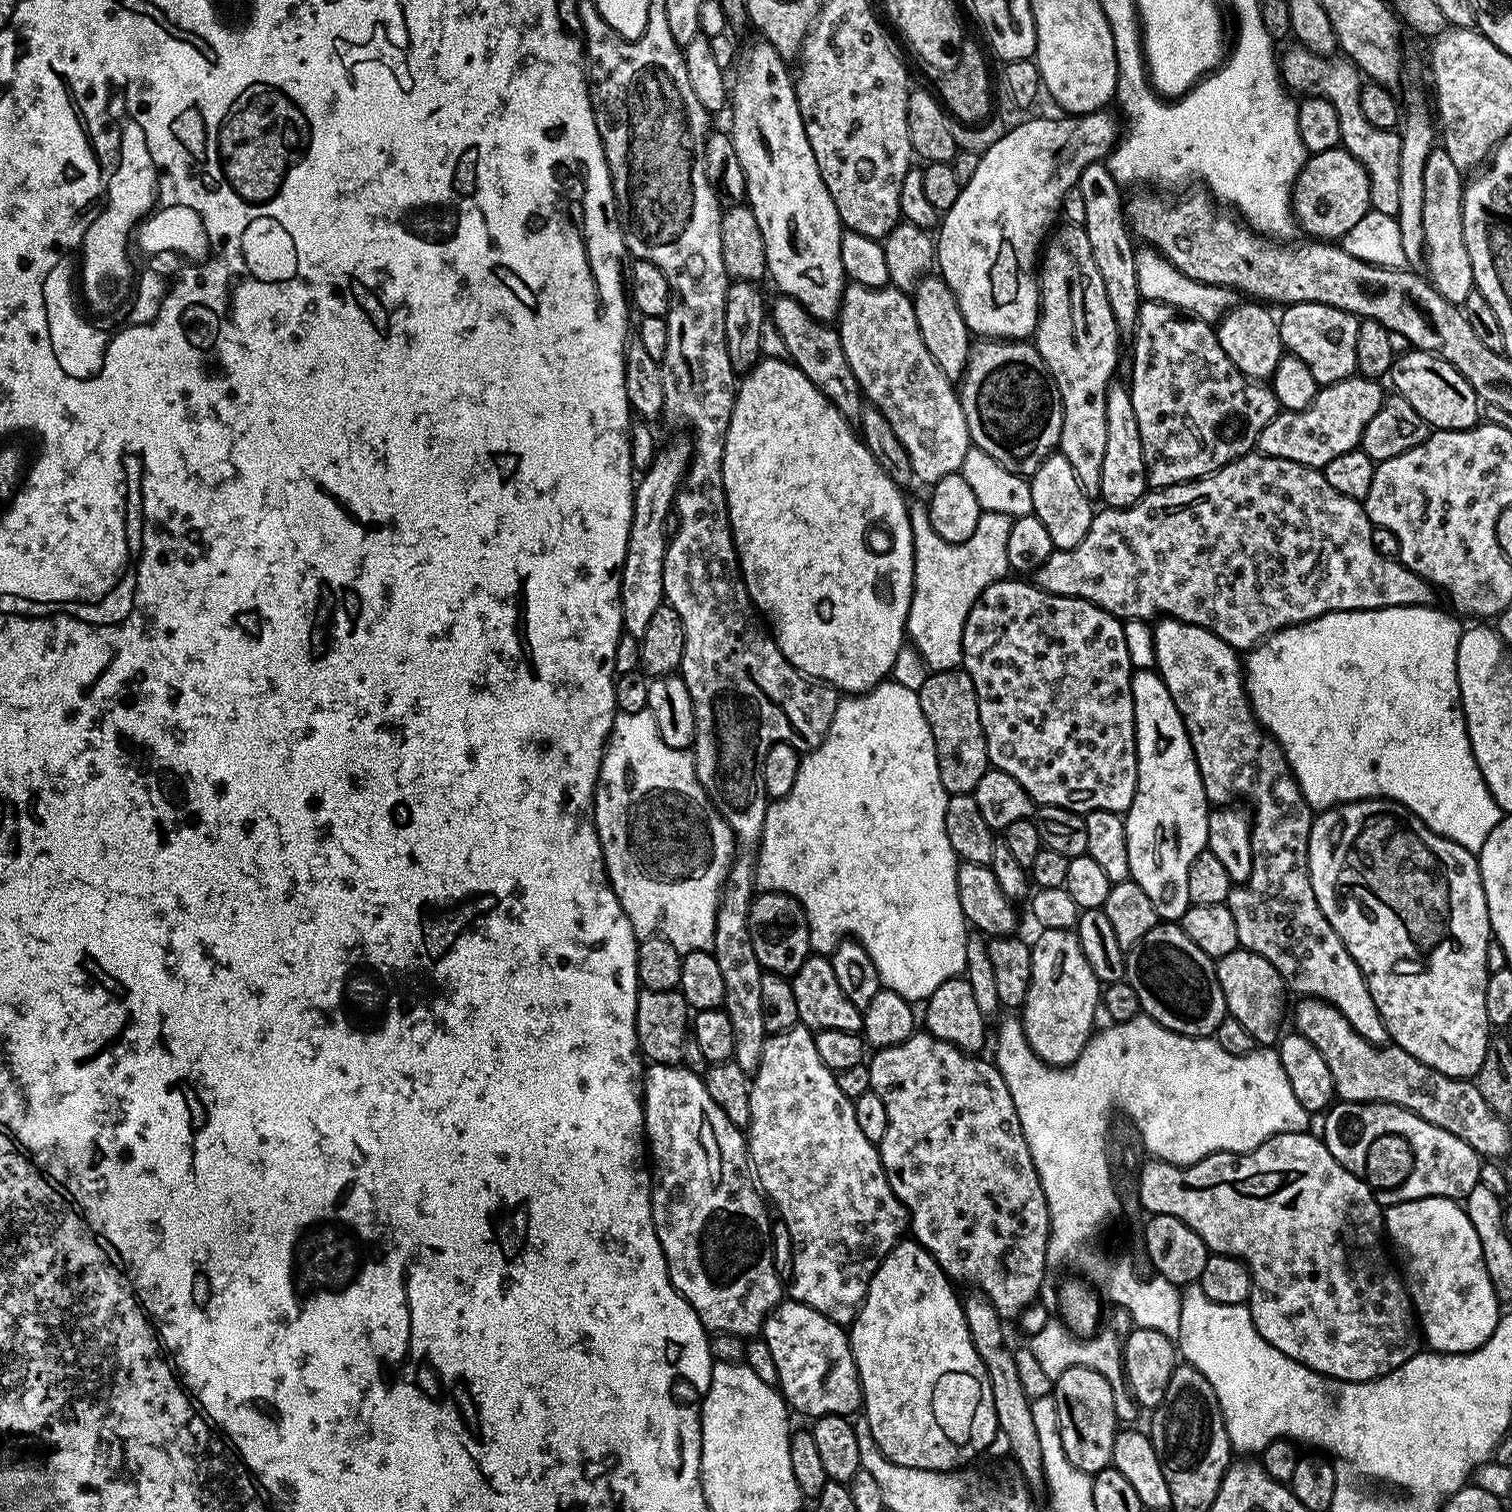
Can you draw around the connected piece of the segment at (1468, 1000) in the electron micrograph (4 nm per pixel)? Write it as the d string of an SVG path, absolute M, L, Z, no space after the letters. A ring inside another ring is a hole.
M1351 800L1349 804L1337 804L1335 808L1323 809L1313 819L1308 843L1308 873L1314 886L1314 898L1318 898L1322 914L1326 914L1338 938L1342 938L1346 950L1352 955L1364 975L1364 981L1368 983L1370 998L1374 998L1374 1006L1378 1006L1378 1014L1384 1019L1391 1043L1406 1050L1406 1054L1418 1058L1418 1062L1426 1062L1426 1066L1442 1074L1461 1078L1475 1077L1482 1066L1482 1058L1486 1058L1486 1046L1490 1039L1490 1025L1486 1014L1486 982L1490 975L1486 966L1486 946L1494 939L1480 877L1479 859L1470 850L1458 846L1458 842L1447 840L1430 830L1411 810L1396 800Z

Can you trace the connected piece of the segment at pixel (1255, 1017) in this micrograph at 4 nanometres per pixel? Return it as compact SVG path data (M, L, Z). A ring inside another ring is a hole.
M1238 947L1230 954L1217 959L1216 977L1222 988L1223 997L1226 998L1228 1013L1237 1018L1251 1035L1257 1045L1271 1047L1279 1041L1280 1022L1284 1012L1284 992L1286 985L1278 970L1253 951L1246 951Z

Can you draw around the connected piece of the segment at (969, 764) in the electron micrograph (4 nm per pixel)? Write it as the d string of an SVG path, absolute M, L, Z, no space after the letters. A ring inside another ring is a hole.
M963 667L941 672L929 671L919 693L922 714L926 714L926 722L934 738L938 778L942 778L945 792L949 797L972 794L982 776L990 769L990 765L982 718L978 718L978 694L974 690L974 682L970 682L970 674L964 671Z

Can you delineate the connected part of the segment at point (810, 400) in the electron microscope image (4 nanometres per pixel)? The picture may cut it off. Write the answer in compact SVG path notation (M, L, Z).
M762 358L739 381L724 447L724 489L732 541L740 560L740 572L744 575L746 590L784 657L804 675L822 680L844 694L869 692L877 684L889 679L894 658L898 658L900 649L906 644L908 611L912 601L912 519L908 516L910 504L909 501L904 501L905 493L888 477L886 470L878 466L874 454L870 454L857 429L791 360Z

